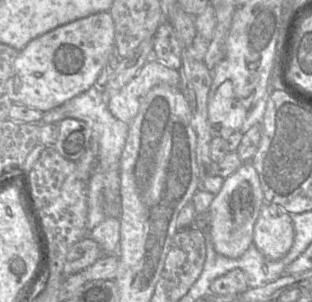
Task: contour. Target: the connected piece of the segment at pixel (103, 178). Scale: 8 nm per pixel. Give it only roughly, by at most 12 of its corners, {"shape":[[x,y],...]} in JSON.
{"shape":[[95,84],[41,122],[85,122],[97,139],[87,232],[118,257],[119,165],[128,124]]}

